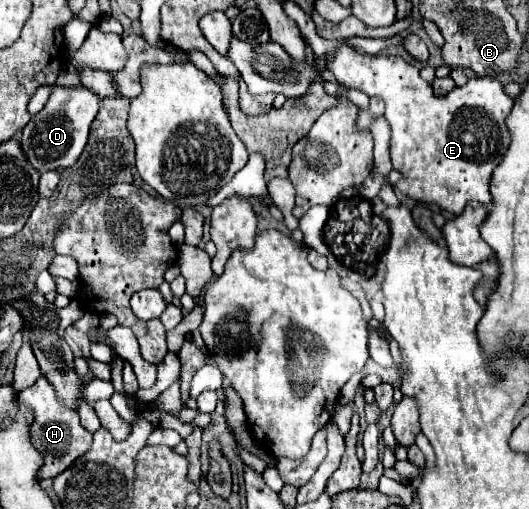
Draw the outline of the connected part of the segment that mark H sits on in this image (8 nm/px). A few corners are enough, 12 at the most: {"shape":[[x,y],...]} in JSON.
{"shape":[[41,376],[19,392],[33,410],[37,478],[55,478],[91,446],[91,432]]}

